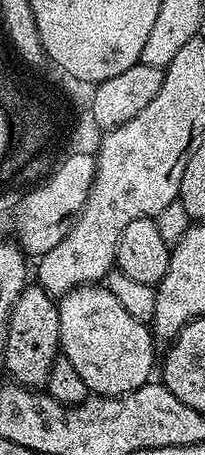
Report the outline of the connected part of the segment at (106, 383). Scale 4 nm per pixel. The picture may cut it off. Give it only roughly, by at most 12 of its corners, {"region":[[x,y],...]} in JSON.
{"region":[[107,285],[63,295],[60,348],[96,396],[153,377],[147,325]]}

